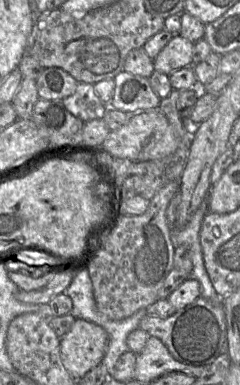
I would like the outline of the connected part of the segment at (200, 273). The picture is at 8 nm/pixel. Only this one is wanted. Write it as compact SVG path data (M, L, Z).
M204 198L201 205L183 229L172 229L172 243L175 248L183 246L188 249L193 265L189 278L194 278L199 281L201 285L201 297L211 301L220 301L220 296L215 291L206 271L199 239L202 220L206 211L207 204L205 204Z

